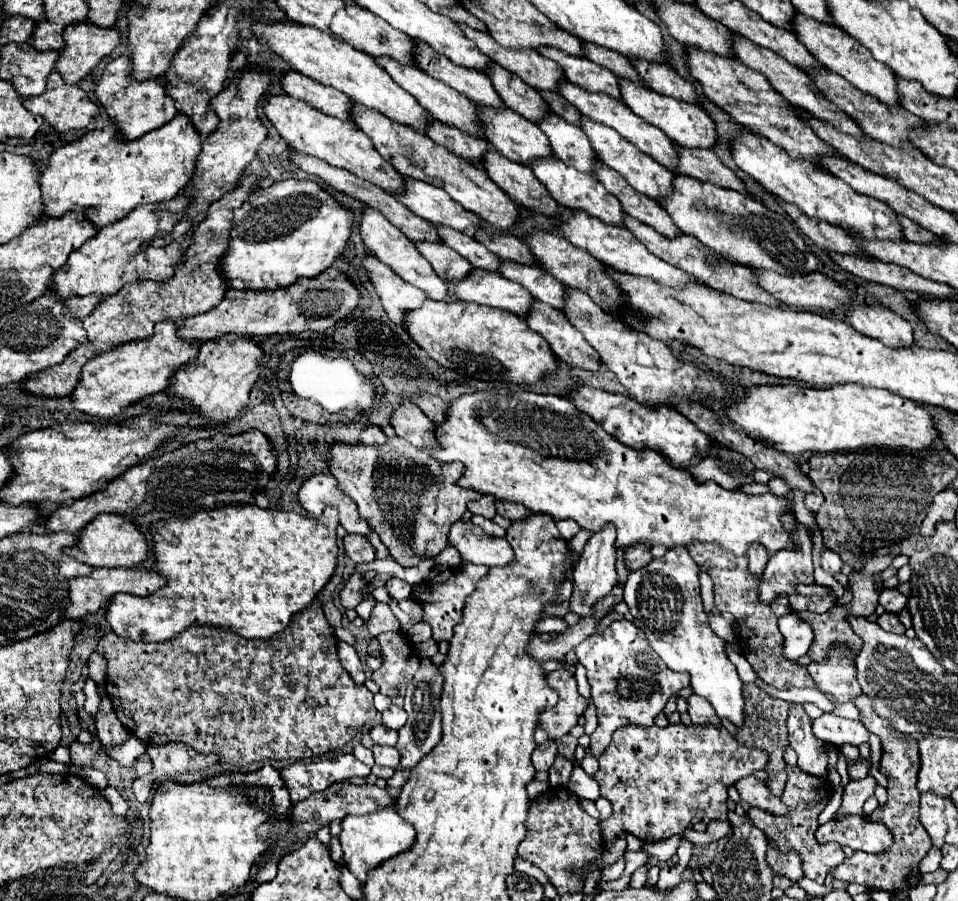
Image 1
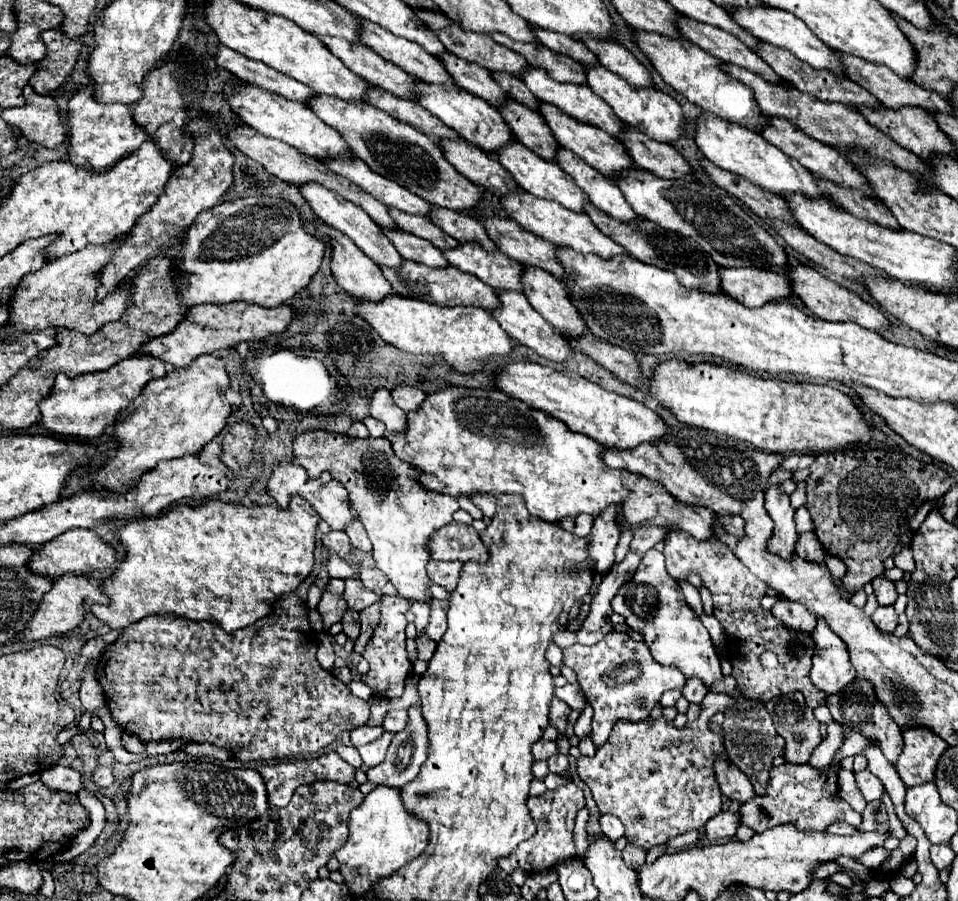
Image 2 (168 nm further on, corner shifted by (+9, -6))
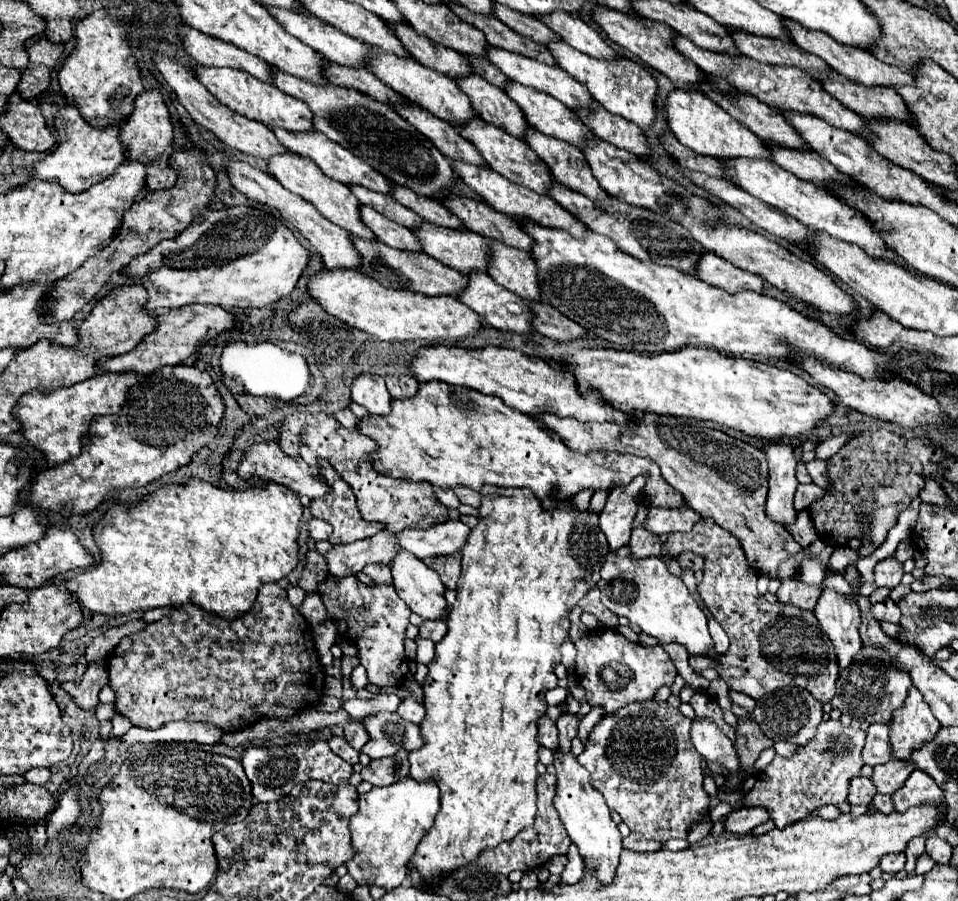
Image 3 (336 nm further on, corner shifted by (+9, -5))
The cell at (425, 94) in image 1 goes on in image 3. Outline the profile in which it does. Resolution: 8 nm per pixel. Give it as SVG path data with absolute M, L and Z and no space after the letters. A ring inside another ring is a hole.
M266 7L274 19L296 39L310 45L314 51L324 55L328 61L338 65L366 65L368 45L342 35L336 27L306 15L306 11L286 11L282 7Z

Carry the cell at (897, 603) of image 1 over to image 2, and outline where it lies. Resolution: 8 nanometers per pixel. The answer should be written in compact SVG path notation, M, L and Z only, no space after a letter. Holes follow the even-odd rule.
M880 576L878 580L874 580L872 588L874 588L874 596L876 596L880 606L892 606L898 598L894 582L890 582L886 576Z

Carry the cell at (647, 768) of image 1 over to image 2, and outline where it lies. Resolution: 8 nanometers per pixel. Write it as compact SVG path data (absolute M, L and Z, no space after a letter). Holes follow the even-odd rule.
M702 714L698 720L688 722L684 728L676 728L664 718L618 722L614 724L606 744L596 750L594 758L578 758L576 766L582 782L592 790L598 810L602 814L614 814L622 820L622 824L626 826L628 844L650 850L658 844L664 844L668 838L674 838L694 828L702 828L722 810L722 794L714 772L716 760L730 762L722 744L722 736L714 734L708 728L708 722Z

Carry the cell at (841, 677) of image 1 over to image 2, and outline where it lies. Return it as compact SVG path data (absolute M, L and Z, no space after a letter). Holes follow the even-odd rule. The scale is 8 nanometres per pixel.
M818 620L812 638L816 642L816 652L810 670L812 684L828 696L846 690L856 678L846 644L828 628L824 620Z

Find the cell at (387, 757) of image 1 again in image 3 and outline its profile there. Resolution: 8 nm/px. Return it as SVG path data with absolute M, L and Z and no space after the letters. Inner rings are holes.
M380 711L374 715L366 715L364 727L370 739L362 747L362 753L366 753L370 759L392 757L400 749L406 749L410 753L420 749L424 743L420 727L404 721L398 713Z

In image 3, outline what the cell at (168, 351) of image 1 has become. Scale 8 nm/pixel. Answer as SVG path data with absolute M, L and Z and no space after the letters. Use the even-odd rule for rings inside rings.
M102 373L88 381L82 381L74 387L58 387L50 395L38 395L38 391L30 391L18 399L12 409L12 415L20 421L20 431L24 437L48 459L50 465L70 461L80 455L82 437L86 435L90 421L96 415L112 415L118 413L122 403L126 401L126 393L130 385L138 383L140 375L110 375Z

